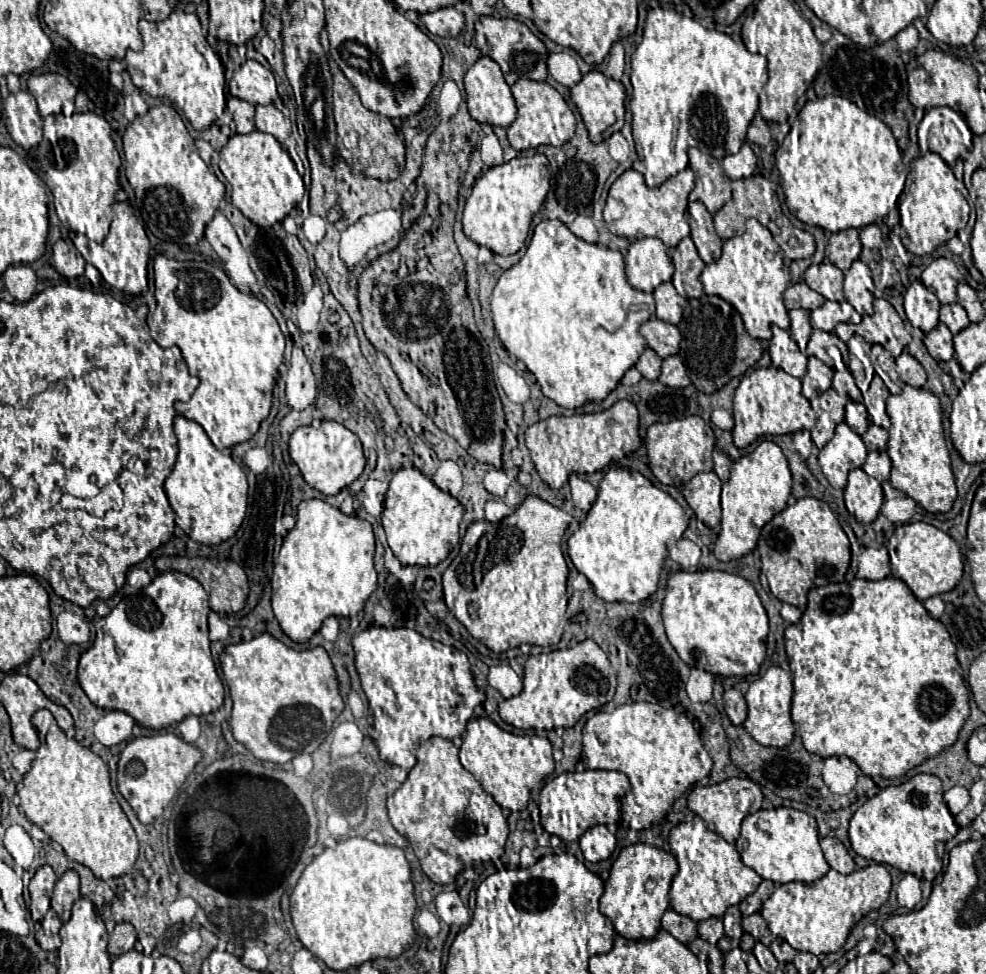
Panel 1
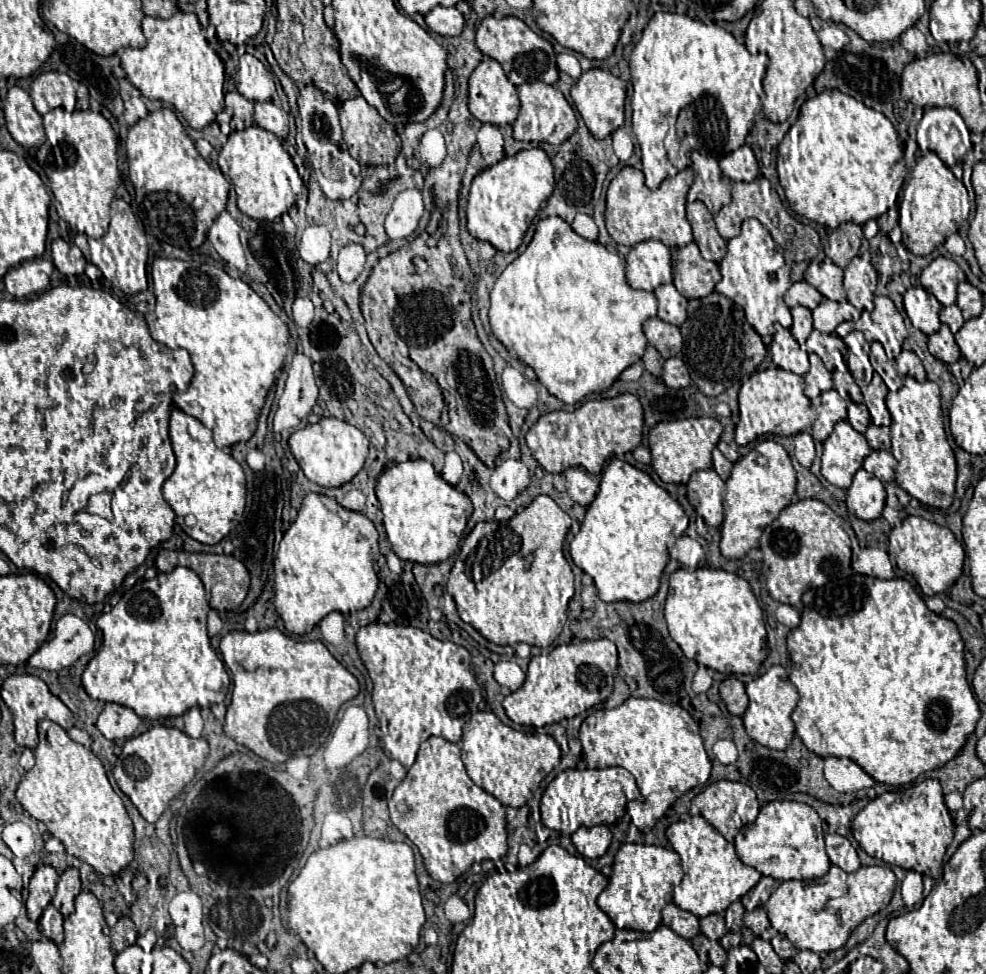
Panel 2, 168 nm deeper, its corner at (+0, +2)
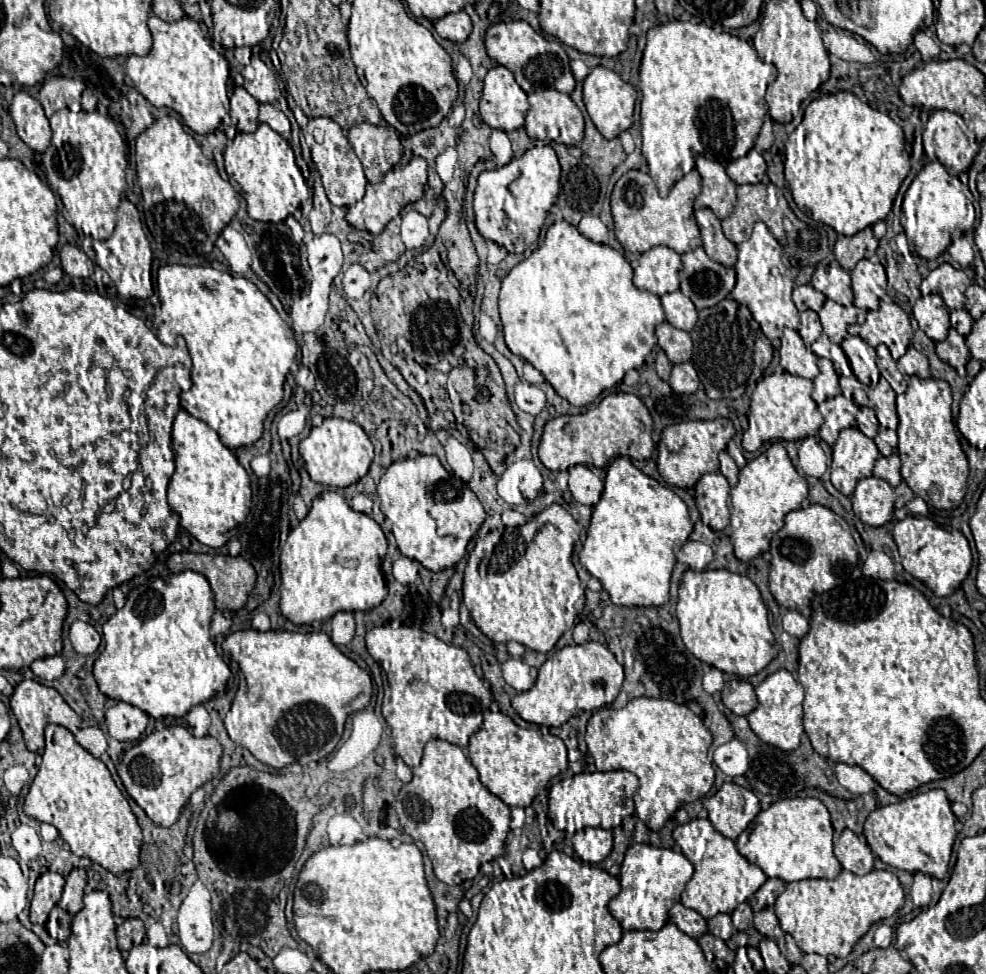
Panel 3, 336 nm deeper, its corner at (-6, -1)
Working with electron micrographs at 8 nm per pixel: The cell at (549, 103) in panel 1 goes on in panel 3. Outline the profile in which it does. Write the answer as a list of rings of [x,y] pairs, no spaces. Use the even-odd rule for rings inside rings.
[[[555,88],[537,90],[529,94],[529,104],[531,108],[525,116],[525,130],[529,138],[545,142],[561,142],[569,146],[577,146],[583,140],[583,114],[569,98],[569,94],[563,94]]]

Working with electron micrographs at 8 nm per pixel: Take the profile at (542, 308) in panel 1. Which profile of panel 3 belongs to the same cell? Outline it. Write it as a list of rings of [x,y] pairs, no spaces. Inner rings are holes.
[[[565,220],[555,222],[547,230],[545,242],[503,278],[499,314],[505,344],[513,354],[533,364],[569,404],[589,406],[603,390],[613,388],[631,368],[645,362],[657,344],[655,326],[665,320],[659,296],[635,288],[631,276],[633,268],[621,252],[587,240]]]

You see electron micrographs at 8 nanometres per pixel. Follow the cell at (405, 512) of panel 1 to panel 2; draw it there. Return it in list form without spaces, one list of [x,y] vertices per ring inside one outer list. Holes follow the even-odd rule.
[[[409,459],[405,463],[393,463],[389,469],[385,469],[377,477],[375,485],[375,495],[381,503],[381,513],[383,513],[383,525],[387,529],[387,537],[391,541],[391,549],[403,559],[403,561],[413,561],[421,565],[433,565],[449,559],[455,549],[459,547],[459,541],[463,537],[467,519],[473,513],[473,505],[465,493],[461,493],[457,487],[449,485],[429,461],[425,459]]]

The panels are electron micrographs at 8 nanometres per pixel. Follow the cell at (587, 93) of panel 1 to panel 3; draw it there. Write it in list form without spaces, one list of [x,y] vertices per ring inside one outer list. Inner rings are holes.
[[[603,66],[593,68],[583,82],[583,102],[585,102],[587,114],[595,124],[595,128],[605,138],[617,138],[621,132],[631,128],[635,100],[637,100],[637,90],[629,82],[623,82],[613,70],[607,70]]]

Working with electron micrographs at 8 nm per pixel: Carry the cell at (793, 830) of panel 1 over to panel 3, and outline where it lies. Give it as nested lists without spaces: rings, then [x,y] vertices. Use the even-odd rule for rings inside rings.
[[[785,798],[763,810],[747,832],[737,838],[737,850],[769,878],[797,882],[805,878],[837,878],[841,864],[833,854],[829,812],[817,798]]]

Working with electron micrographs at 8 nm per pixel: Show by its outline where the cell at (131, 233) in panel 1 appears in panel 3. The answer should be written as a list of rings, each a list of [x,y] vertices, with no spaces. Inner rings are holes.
[[[127,198],[121,200],[117,216],[119,216],[119,220],[117,220],[115,232],[109,240],[98,241],[93,240],[91,237],[85,237],[81,249],[99,266],[95,250],[109,248],[111,250],[111,274],[109,276],[115,282],[119,296],[123,296],[123,298],[149,298],[153,294],[154,288],[154,286],[151,286],[151,258],[153,258],[153,254],[151,254],[149,240],[143,232],[141,216],[139,216],[137,208]]]

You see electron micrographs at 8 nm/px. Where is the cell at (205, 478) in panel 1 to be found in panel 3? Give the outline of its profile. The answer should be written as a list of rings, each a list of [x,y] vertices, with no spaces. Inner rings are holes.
[[[179,410],[173,422],[175,474],[169,482],[169,506],[179,514],[181,526],[201,544],[221,548],[231,530],[245,522],[251,506],[251,482],[235,453],[223,446],[219,434],[205,422]]]

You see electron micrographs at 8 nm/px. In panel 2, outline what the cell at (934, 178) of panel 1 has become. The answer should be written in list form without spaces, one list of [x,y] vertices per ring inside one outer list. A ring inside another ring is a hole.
[[[925,153],[915,169],[909,173],[898,201],[899,227],[903,231],[903,245],[915,255],[929,255],[948,236],[957,232],[969,217],[969,195],[962,180],[935,155]]]

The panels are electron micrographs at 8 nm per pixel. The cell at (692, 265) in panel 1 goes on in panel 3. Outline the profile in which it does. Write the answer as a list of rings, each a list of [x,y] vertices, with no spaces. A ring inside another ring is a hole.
[[[703,248],[687,252],[683,260],[681,292],[691,298],[697,310],[715,306],[729,296],[735,286],[735,270],[709,260]]]

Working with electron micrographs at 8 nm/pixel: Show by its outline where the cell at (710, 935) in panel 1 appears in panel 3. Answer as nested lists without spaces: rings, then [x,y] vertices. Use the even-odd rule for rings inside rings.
[[[717,914],[713,918],[707,920],[707,926],[709,926],[709,932],[721,940],[729,940],[737,930],[735,926],[731,924],[731,916],[729,914]]]

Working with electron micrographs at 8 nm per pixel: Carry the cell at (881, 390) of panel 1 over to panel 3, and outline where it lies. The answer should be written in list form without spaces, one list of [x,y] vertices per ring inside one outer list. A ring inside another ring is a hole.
[[[883,377],[879,378],[879,384],[871,386],[867,390],[867,396],[871,400],[871,406],[875,410],[877,420],[883,428],[896,430],[898,427],[898,416],[895,410],[896,393],[889,382]]]

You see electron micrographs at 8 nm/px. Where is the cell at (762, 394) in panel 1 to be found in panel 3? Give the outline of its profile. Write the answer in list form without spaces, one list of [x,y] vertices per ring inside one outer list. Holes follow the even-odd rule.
[[[775,372],[761,378],[751,394],[751,408],[747,414],[749,428],[743,434],[743,448],[747,452],[755,452],[769,440],[803,440],[807,436],[815,436],[823,424],[823,416],[811,398],[811,390],[811,380],[791,376],[789,372]]]

